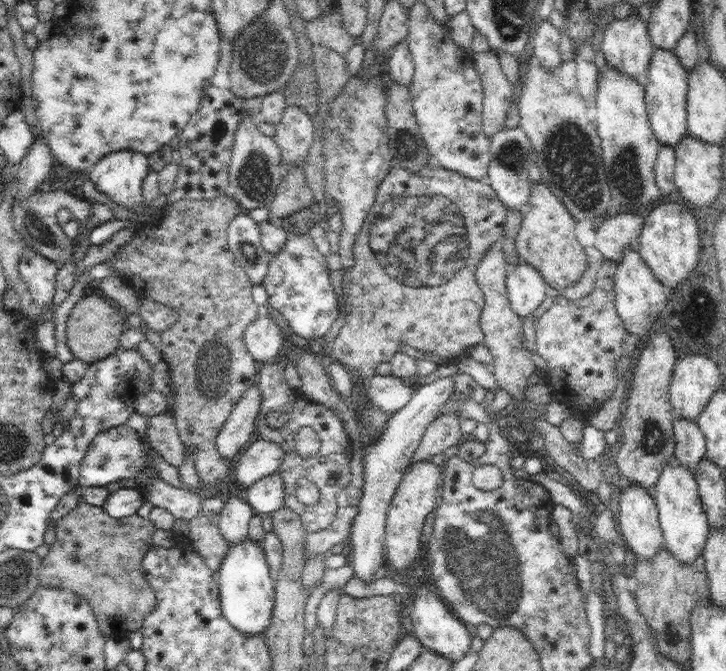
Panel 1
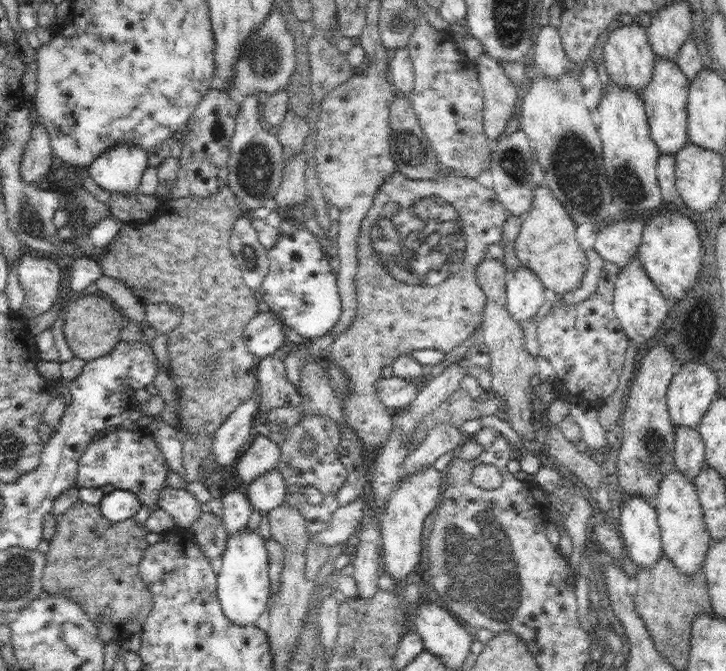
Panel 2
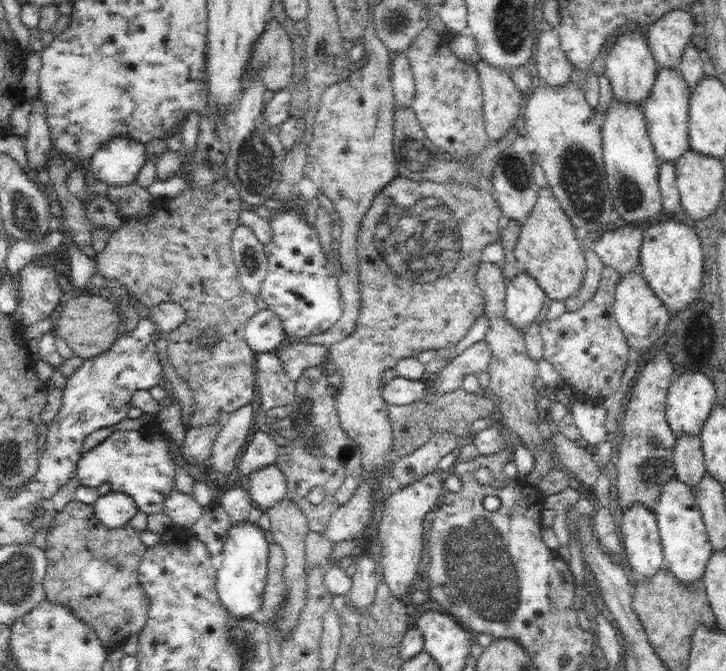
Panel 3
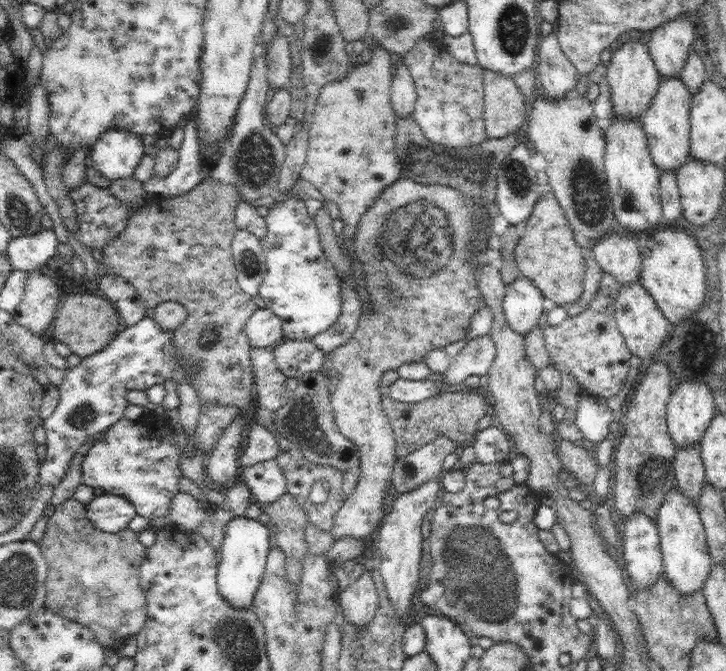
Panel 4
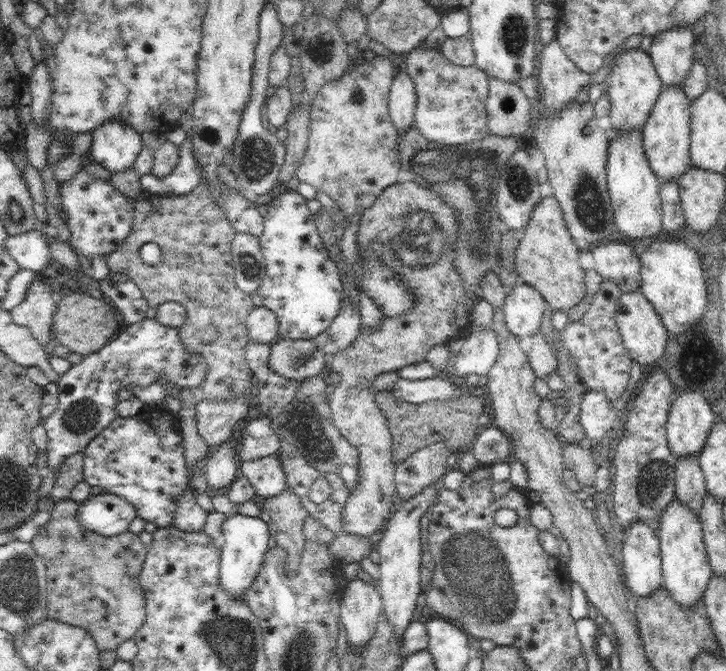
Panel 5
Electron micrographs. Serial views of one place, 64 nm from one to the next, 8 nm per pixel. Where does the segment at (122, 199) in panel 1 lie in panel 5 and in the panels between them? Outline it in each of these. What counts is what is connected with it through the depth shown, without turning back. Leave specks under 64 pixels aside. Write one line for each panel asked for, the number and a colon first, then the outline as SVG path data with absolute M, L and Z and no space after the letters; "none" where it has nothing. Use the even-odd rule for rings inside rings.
2: M113 148L89 166L89 178L109 194L135 196L141 176L147 170L147 156L141 148Z
3: M117 138L113 144L105 144L93 160L89 160L89 172L97 182L105 182L109 188L115 186L131 186L137 184L137 174L147 160L145 146Z
4: M109 130L107 136L97 140L97 148L93 148L91 164L103 178L127 180L133 178L135 168L143 158L143 140L123 130Z
5: M123 122L105 124L105 128L93 132L91 156L95 164L113 174L121 174L133 168L139 152L143 150L141 134Z

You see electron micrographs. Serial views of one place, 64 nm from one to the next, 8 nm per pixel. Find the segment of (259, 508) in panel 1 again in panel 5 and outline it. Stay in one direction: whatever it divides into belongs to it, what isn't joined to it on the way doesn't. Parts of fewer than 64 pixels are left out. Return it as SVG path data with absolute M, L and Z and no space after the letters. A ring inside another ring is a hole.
M277 454L239 464L239 476L247 478L247 482L255 488L255 494L265 500L277 498L287 488L287 478Z

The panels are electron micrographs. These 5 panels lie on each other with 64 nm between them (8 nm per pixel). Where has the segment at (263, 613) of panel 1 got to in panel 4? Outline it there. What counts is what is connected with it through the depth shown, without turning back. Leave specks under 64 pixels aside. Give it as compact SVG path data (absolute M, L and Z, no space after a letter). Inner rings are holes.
M233 518L227 528L225 528L225 538L221 542L221 562L217 568L217 592L221 596L221 600L225 600L225 604L229 608L235 610L253 610L253 602L255 602L255 594L257 588L263 580L265 574L265 564L267 564L267 554L269 554L269 544L267 544L267 536L271 534L269 528L265 528L263 524L259 524L257 520L249 520L249 518Z

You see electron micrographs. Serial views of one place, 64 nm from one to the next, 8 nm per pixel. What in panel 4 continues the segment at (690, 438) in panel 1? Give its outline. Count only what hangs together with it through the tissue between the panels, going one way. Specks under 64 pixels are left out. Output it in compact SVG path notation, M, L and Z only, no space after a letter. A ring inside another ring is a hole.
M691 442L691 444L681 446L681 448L675 450L673 470L675 470L677 486L695 504L697 496L699 496L705 480L707 480L705 478L703 460L701 460L701 446L699 446L699 442Z

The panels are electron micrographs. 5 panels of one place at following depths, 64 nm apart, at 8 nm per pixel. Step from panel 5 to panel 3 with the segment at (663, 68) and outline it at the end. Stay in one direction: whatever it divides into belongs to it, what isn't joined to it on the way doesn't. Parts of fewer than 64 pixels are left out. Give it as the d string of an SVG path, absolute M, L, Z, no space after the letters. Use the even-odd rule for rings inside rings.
M671 8L645 28L647 46L659 66L677 68L683 50L691 40L693 14L689 8Z

